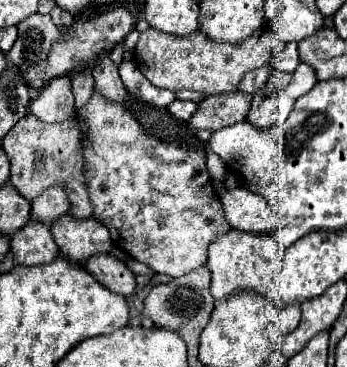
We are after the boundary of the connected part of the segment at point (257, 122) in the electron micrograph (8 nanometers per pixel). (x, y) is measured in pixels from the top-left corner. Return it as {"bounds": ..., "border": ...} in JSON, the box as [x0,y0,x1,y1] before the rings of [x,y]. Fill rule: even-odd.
{"bounds":[246,86,278,128],"border":[[[266,86],[258,90],[252,100],[252,108],[246,118],[256,128],[270,128],[278,124],[278,106],[276,106],[276,88]]]}

